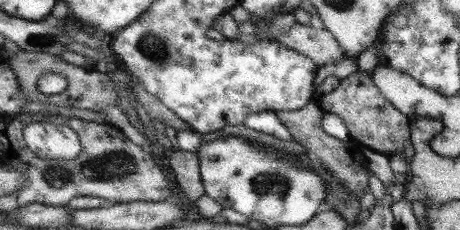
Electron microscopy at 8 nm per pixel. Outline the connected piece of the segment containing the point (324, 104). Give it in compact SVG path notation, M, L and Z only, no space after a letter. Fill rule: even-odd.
M357 70L347 78L339 80L339 85L330 93L316 97L317 104L324 112L335 114L345 122L352 141L367 146L386 155L401 153L411 139L410 118L400 112L379 91L370 73Z

